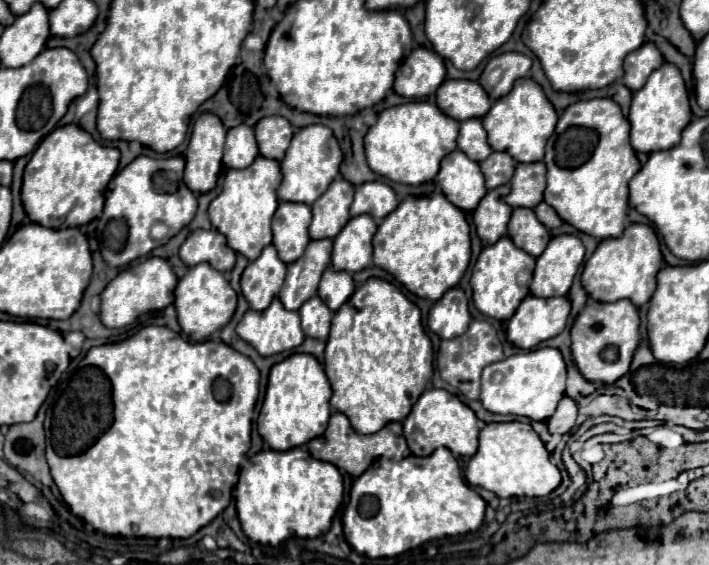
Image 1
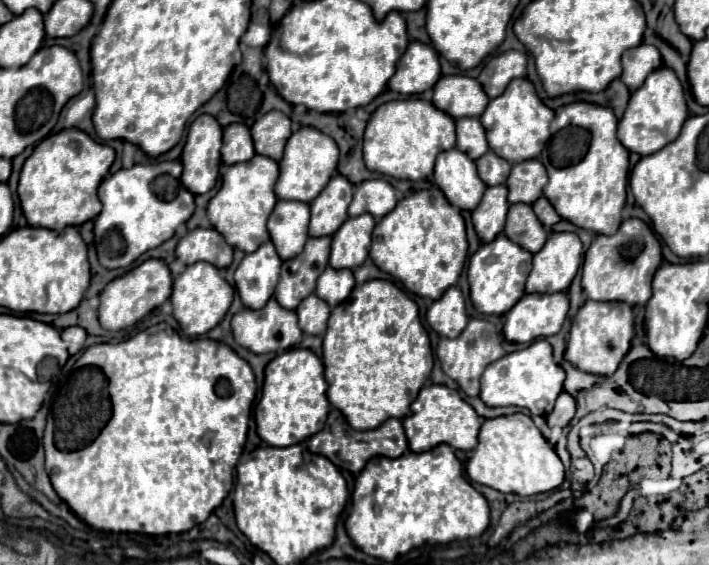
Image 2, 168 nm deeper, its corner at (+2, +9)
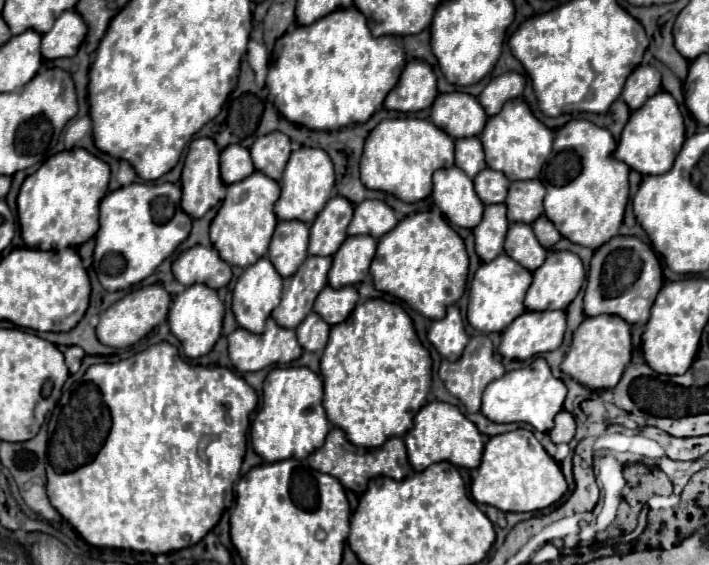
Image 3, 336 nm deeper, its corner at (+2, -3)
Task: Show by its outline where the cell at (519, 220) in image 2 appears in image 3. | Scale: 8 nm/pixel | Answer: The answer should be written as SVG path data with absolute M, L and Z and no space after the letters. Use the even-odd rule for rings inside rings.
M510 224L504 252L530 272L540 268L546 260L546 250L538 244L530 224Z

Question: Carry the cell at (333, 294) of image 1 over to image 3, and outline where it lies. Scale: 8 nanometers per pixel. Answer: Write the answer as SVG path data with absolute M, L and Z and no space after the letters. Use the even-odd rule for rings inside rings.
M326 286L314 302L314 312L322 320L326 320L326 324L334 326L334 324L340 324L342 320L346 320L346 316L350 316L356 302L358 302L358 292L354 286L338 288L338 290Z

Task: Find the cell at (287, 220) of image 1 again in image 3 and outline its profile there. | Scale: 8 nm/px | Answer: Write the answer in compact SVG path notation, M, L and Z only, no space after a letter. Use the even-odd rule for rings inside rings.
M300 220L278 222L270 242L270 262L282 278L292 276L308 256L308 226Z

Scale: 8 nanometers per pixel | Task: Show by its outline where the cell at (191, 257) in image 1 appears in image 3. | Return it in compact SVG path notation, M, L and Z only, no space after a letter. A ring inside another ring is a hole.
M194 246L180 254L172 264L172 272L182 286L206 284L214 290L226 286L232 278L230 264L226 264L214 248L206 246Z

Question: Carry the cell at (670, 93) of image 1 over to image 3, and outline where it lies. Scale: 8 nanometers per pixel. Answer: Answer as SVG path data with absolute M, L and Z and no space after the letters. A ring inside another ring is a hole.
M662 90L658 92L658 96L652 96L650 100L646 100L646 104L638 108L638 112L630 114L630 120L622 132L616 156L618 160L626 162L632 170L640 172L642 176L664 174L672 168L674 158L678 156L682 144L684 144L682 114L672 94Z

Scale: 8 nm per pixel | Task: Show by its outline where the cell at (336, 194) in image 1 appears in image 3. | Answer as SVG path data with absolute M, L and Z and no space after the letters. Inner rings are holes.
M330 198L310 228L308 254L334 256L334 252L338 252L342 240L346 238L346 228L352 220L352 212L354 206L346 198Z

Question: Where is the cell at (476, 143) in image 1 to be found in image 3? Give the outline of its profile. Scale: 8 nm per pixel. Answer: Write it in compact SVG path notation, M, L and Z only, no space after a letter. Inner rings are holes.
M476 136L466 140L456 140L456 166L462 168L470 178L474 178L478 172L486 168L482 144Z

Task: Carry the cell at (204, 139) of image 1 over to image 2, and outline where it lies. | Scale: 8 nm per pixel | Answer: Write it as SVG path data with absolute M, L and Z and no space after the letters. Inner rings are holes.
M200 114L188 128L186 144L180 160L184 172L180 176L182 186L194 194L208 192L218 178L222 146L222 126L210 114Z

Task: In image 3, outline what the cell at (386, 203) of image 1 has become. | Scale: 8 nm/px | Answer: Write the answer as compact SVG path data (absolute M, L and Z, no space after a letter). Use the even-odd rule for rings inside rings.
M364 200L354 208L354 220L350 222L348 234L350 236L368 234L378 240L386 232L390 232L396 224L398 224L396 214L388 204L380 200Z

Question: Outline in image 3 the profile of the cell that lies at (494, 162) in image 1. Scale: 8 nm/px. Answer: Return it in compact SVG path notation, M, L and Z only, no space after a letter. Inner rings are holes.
M486 168L474 178L474 186L476 186L478 198L484 204L502 204L508 194L510 180L502 172L494 172Z

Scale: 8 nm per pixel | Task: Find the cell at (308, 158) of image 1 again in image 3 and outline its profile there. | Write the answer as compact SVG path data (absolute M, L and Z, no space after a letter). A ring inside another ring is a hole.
M306 146L298 148L296 152L290 154L284 178L280 180L280 188L282 196L274 206L276 218L302 220L304 224L312 224L314 216L318 216L318 212L324 208L334 188L334 168L330 156L320 148L306 148Z

